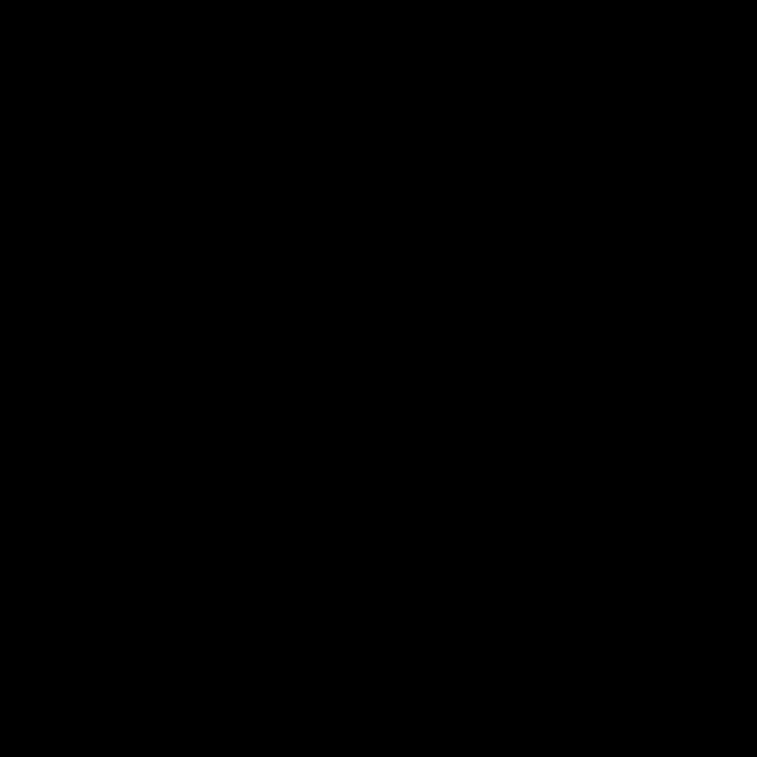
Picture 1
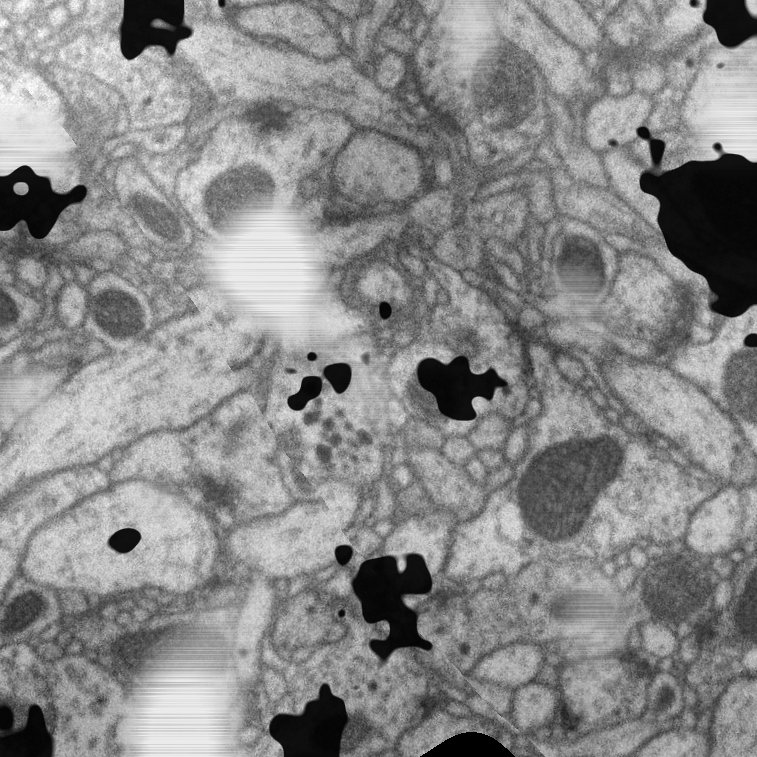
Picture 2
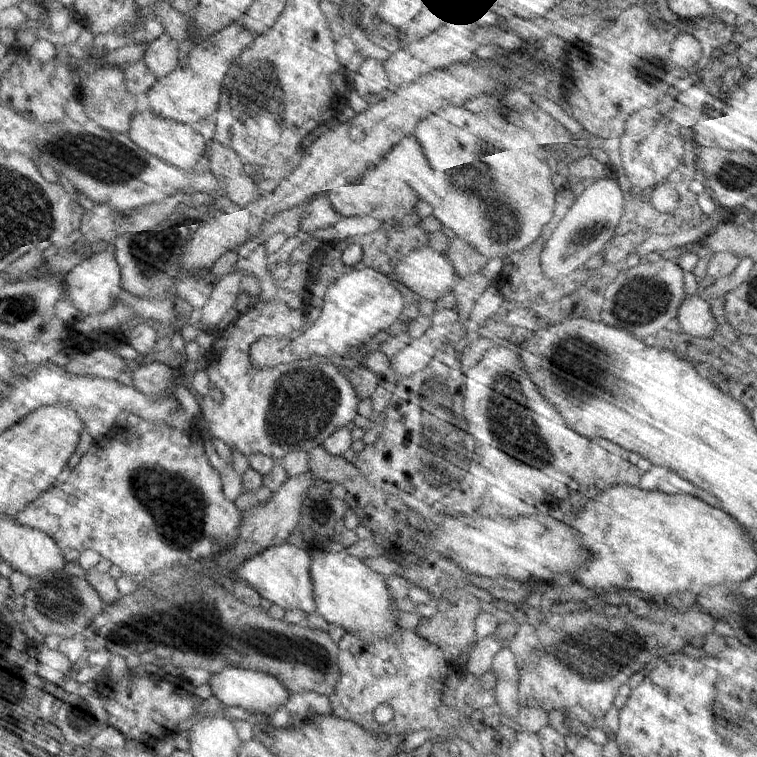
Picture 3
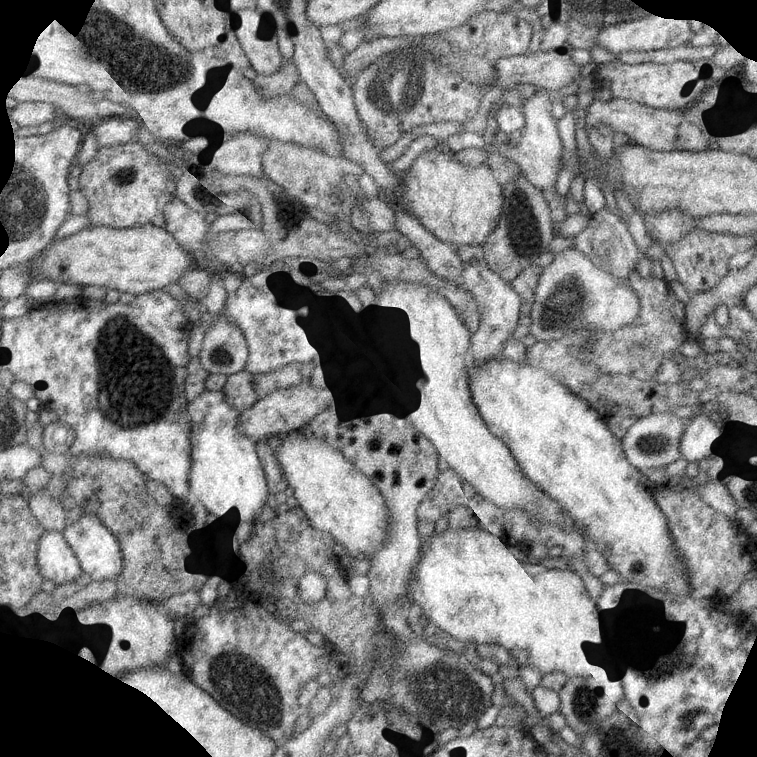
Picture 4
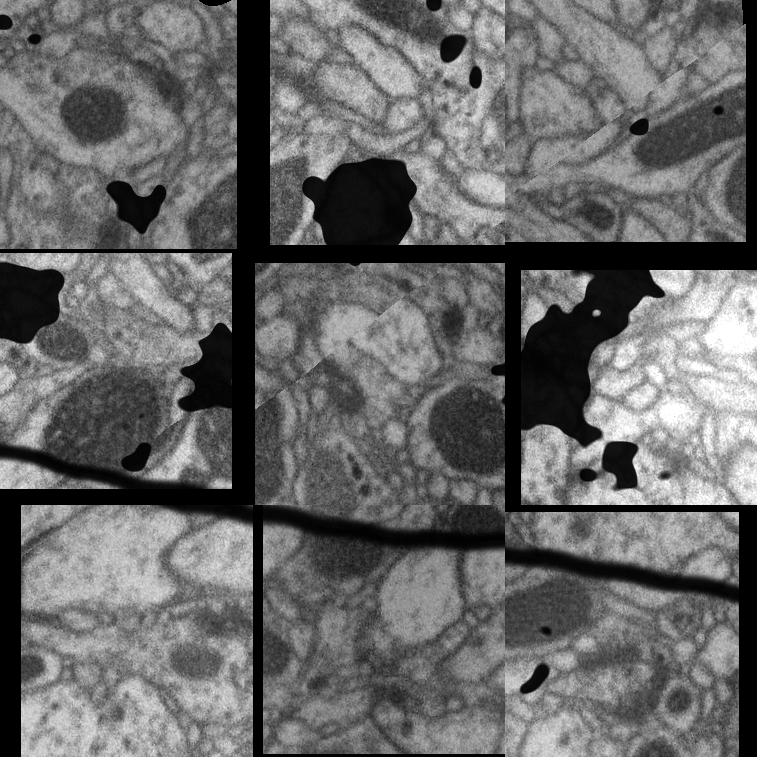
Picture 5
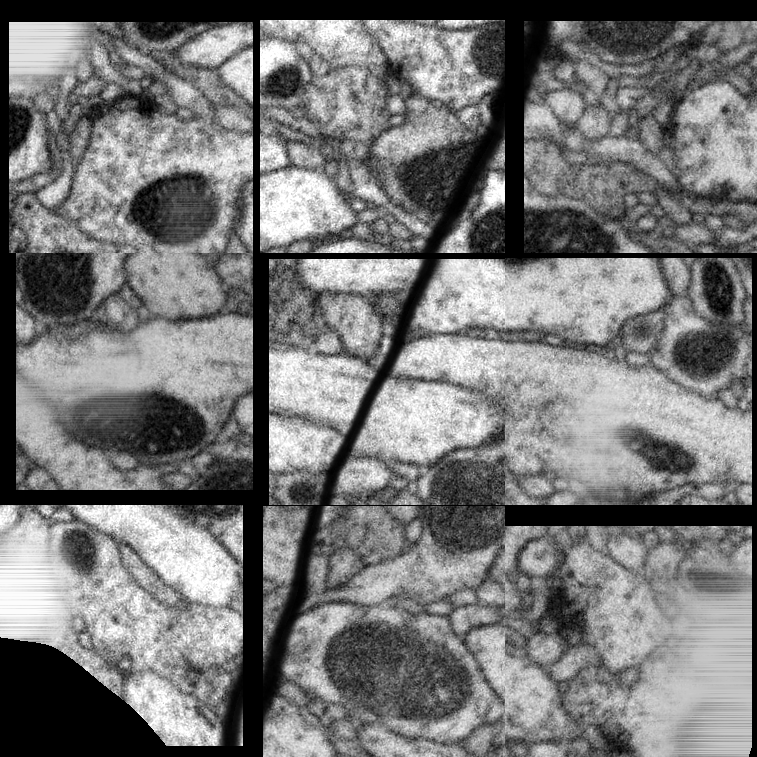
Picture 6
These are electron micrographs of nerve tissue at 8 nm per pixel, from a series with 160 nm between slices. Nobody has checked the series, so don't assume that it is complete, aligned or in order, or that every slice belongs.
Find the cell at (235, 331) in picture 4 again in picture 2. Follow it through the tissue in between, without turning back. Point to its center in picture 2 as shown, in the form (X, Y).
(490, 434)

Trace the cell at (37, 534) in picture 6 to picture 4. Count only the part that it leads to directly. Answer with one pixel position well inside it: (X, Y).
(342, 0)

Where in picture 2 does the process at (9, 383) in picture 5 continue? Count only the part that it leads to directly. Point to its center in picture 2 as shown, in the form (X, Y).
(73, 301)

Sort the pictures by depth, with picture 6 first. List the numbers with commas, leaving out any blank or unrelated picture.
6, 4, 2, 3, 5

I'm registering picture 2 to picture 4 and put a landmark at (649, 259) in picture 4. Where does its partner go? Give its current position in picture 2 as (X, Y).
(196, 134)

